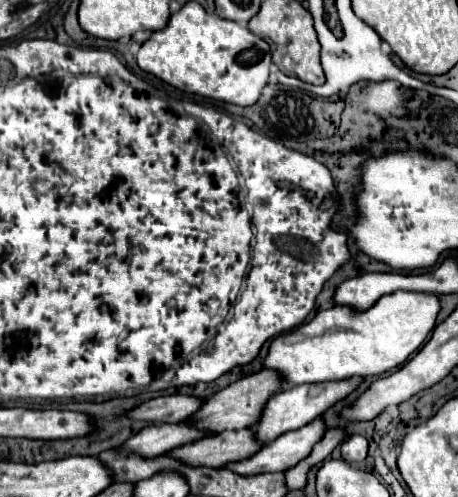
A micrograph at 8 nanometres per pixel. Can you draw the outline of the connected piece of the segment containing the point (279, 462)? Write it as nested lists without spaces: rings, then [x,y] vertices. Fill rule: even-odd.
[[[314,420],[304,428],[286,432],[276,440],[264,444],[256,454],[240,462],[230,462],[222,468],[234,474],[266,474],[266,472],[284,472],[294,466],[300,458],[308,456],[312,446],[322,438],[324,422]]]

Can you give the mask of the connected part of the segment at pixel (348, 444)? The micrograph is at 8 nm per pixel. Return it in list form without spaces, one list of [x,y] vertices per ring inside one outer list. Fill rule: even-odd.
[[[350,434],[340,444],[340,450],[342,450],[342,458],[346,462],[362,462],[368,452],[368,440],[360,434]]]

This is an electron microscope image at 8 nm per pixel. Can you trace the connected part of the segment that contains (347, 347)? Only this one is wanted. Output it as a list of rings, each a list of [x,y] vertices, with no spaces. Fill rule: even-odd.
[[[398,290],[396,294],[382,296],[374,306],[368,310],[354,310],[350,306],[334,306],[330,310],[322,310],[314,316],[314,320],[294,328],[292,332],[284,332],[276,336],[268,348],[264,358],[264,368],[276,370],[284,386],[298,386],[298,384],[318,384],[318,382],[338,382],[348,380],[354,376],[368,378],[388,372],[408,360],[408,356],[418,350],[418,346],[428,338],[430,330],[436,324],[436,316],[440,310],[440,302],[436,294],[426,292],[404,292]]]

